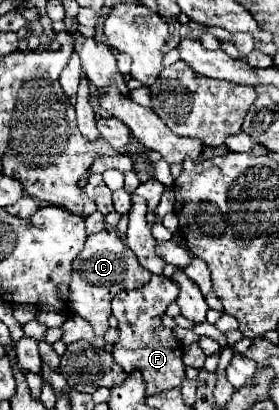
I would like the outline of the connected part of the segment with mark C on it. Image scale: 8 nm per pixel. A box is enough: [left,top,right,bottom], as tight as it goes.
[70,230,150,336]

